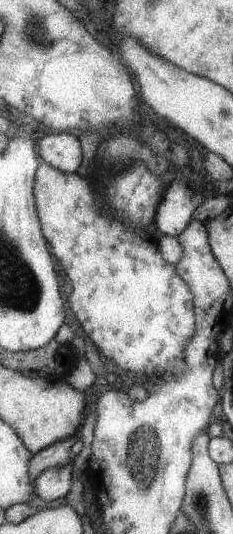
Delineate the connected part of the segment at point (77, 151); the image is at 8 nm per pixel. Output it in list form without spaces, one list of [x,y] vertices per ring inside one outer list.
[[[56,131],[46,134],[40,138],[38,154],[43,162],[59,168],[65,174],[73,174],[83,164],[83,148],[77,137],[71,133]]]

